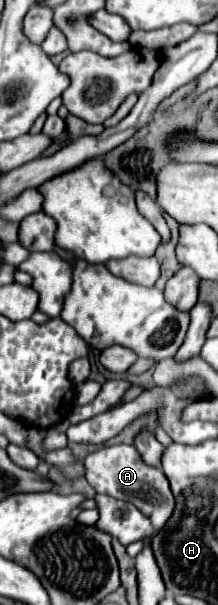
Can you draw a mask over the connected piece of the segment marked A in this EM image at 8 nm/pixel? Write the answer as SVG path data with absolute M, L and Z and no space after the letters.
M129 444L105 446L97 452L87 454L83 458L83 466L85 466L85 478L95 488L97 494L109 494L113 498L133 502L151 520L155 530L159 530L171 516L171 512L175 508L175 500L173 500L165 474L159 468L147 466L141 460L135 446L129 446Z

